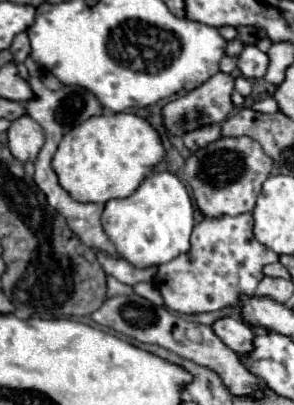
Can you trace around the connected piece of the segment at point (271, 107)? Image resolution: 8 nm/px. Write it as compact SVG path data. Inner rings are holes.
M268 97L268 99L254 101L252 103L252 109L258 111L258 113L276 113L278 111L278 105L276 105L276 101L272 97Z

